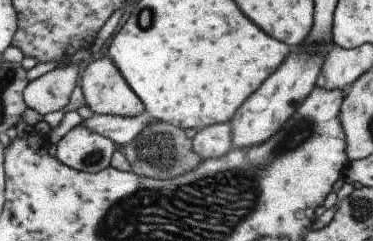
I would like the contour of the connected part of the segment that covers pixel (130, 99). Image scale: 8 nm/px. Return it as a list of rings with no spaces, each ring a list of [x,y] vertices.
[[[109,56],[101,57],[87,66],[81,76],[81,87],[87,106],[93,113],[135,118],[141,116],[146,110],[143,100],[135,94],[118,66],[115,66],[115,62]]]

